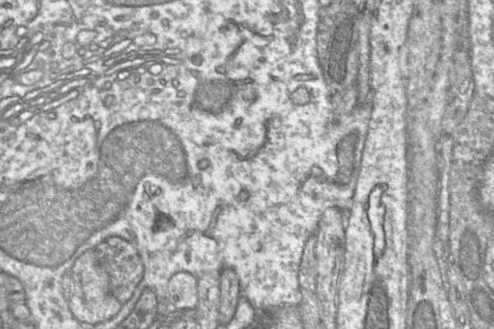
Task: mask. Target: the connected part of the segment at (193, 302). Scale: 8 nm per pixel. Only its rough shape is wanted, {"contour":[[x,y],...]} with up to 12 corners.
{"contour":[[177,272],[167,288],[167,302],[195,310],[197,277]]}

